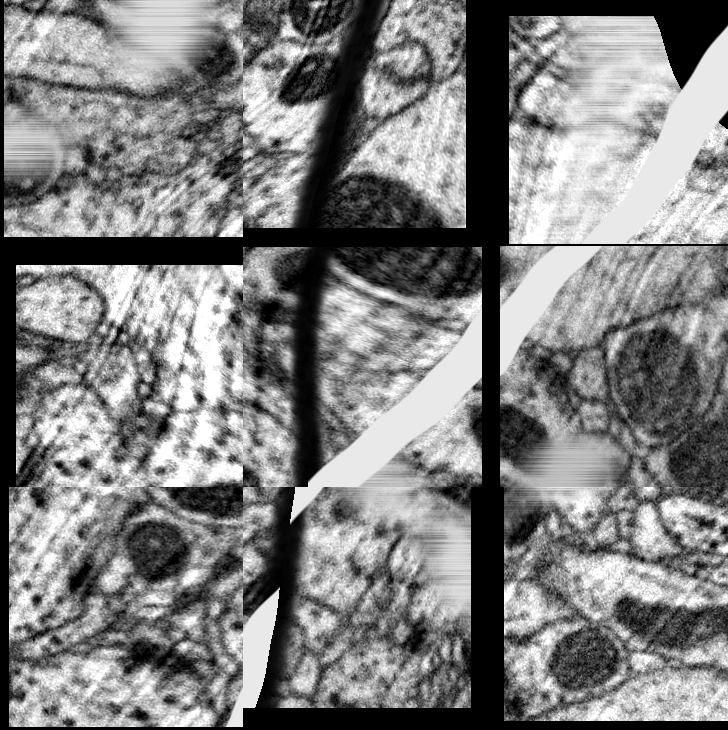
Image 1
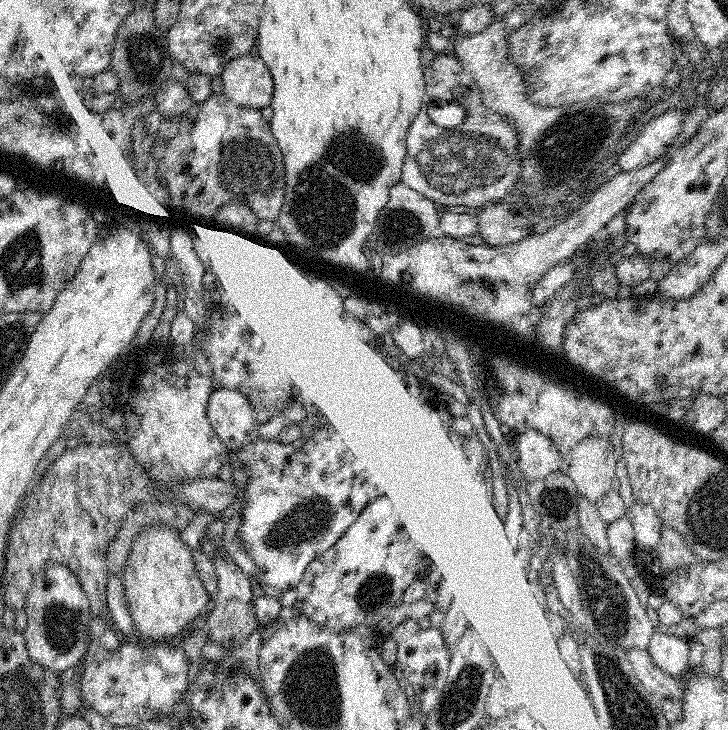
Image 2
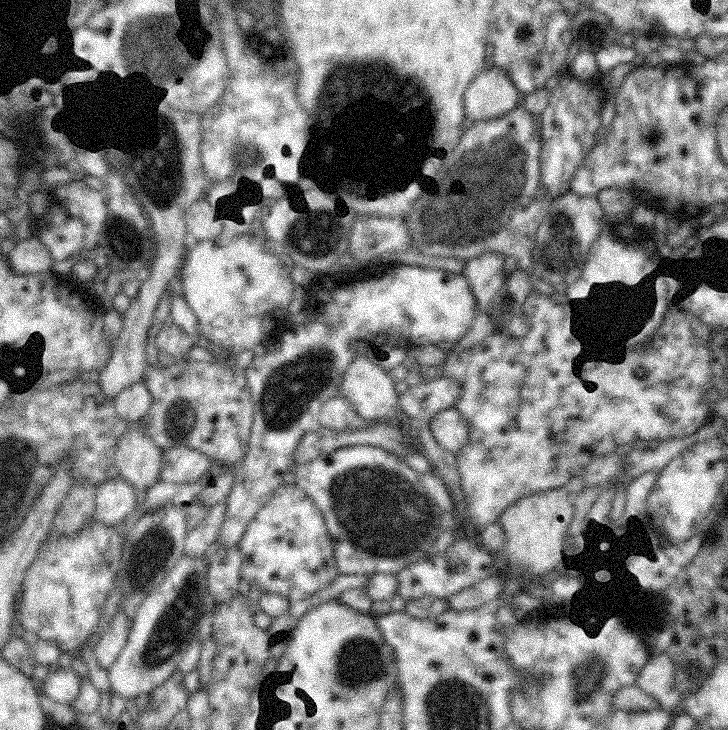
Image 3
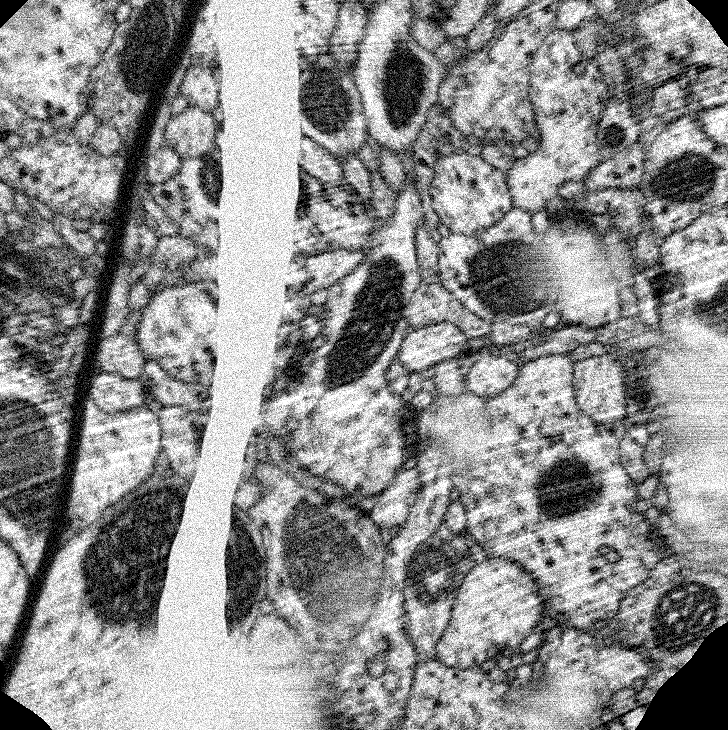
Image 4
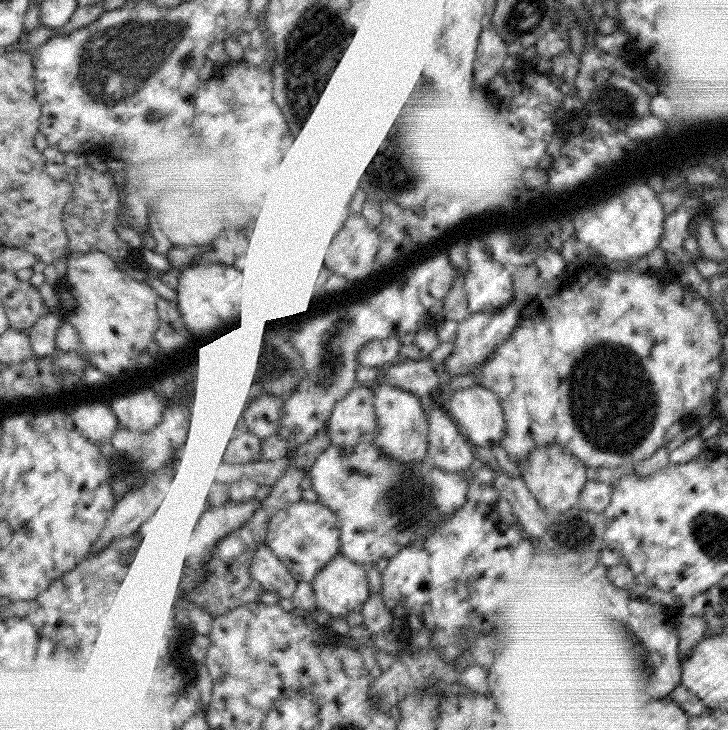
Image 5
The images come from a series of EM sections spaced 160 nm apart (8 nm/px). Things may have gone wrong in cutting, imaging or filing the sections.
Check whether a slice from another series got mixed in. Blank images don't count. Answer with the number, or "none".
none

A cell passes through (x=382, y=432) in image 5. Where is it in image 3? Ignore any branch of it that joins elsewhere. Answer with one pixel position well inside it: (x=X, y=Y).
(x=367, y=388)

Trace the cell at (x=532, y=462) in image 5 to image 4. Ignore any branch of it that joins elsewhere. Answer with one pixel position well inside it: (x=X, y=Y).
(x=598, y=386)

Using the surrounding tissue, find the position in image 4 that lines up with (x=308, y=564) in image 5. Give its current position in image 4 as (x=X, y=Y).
(x=482, y=184)

